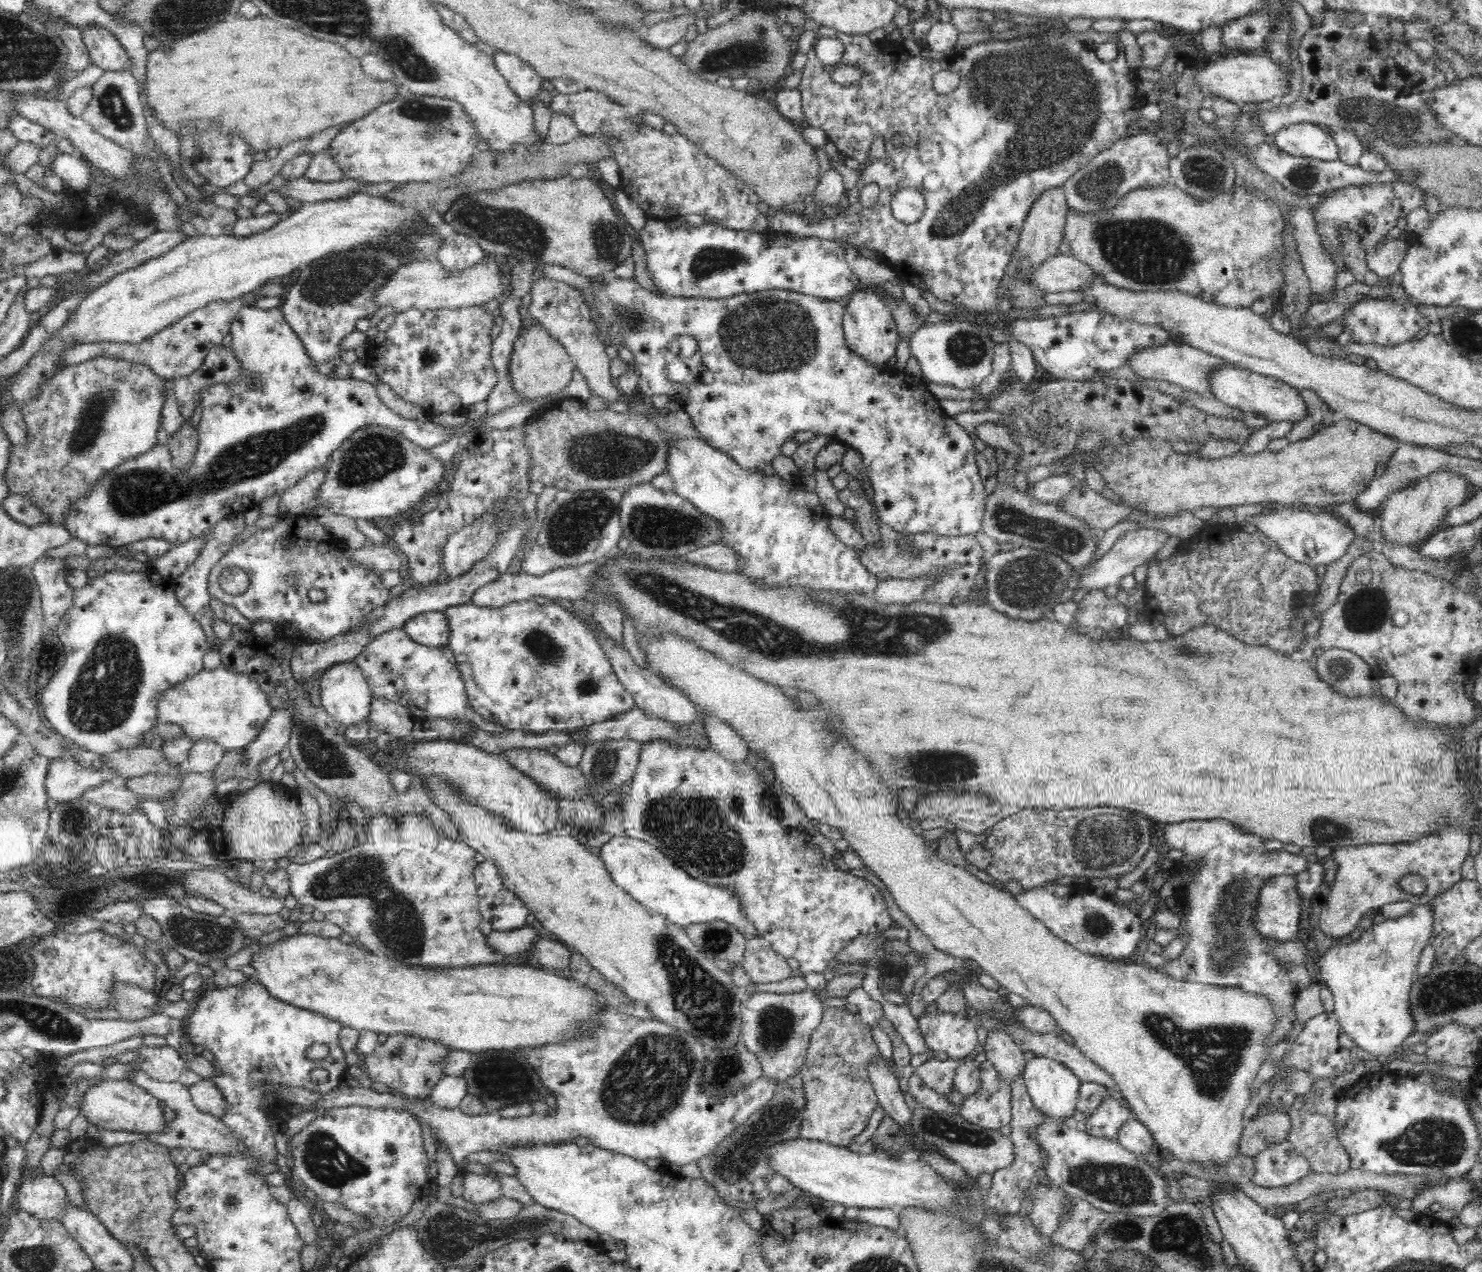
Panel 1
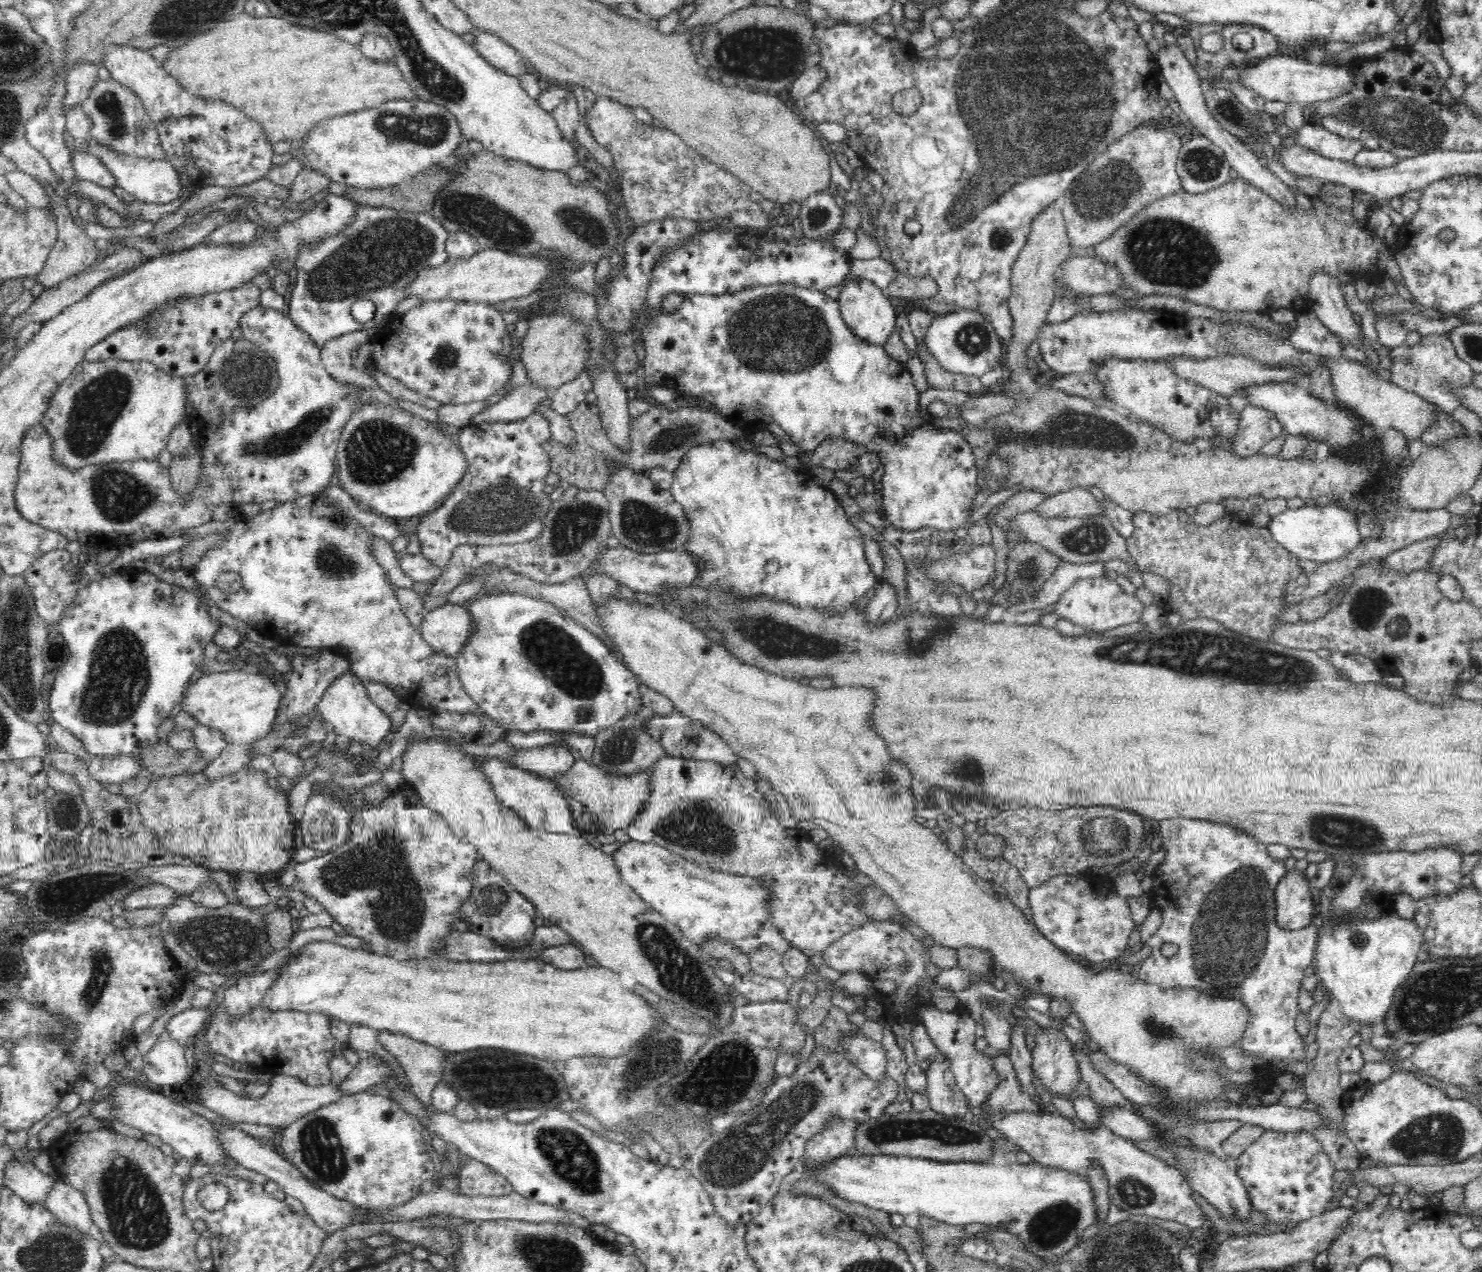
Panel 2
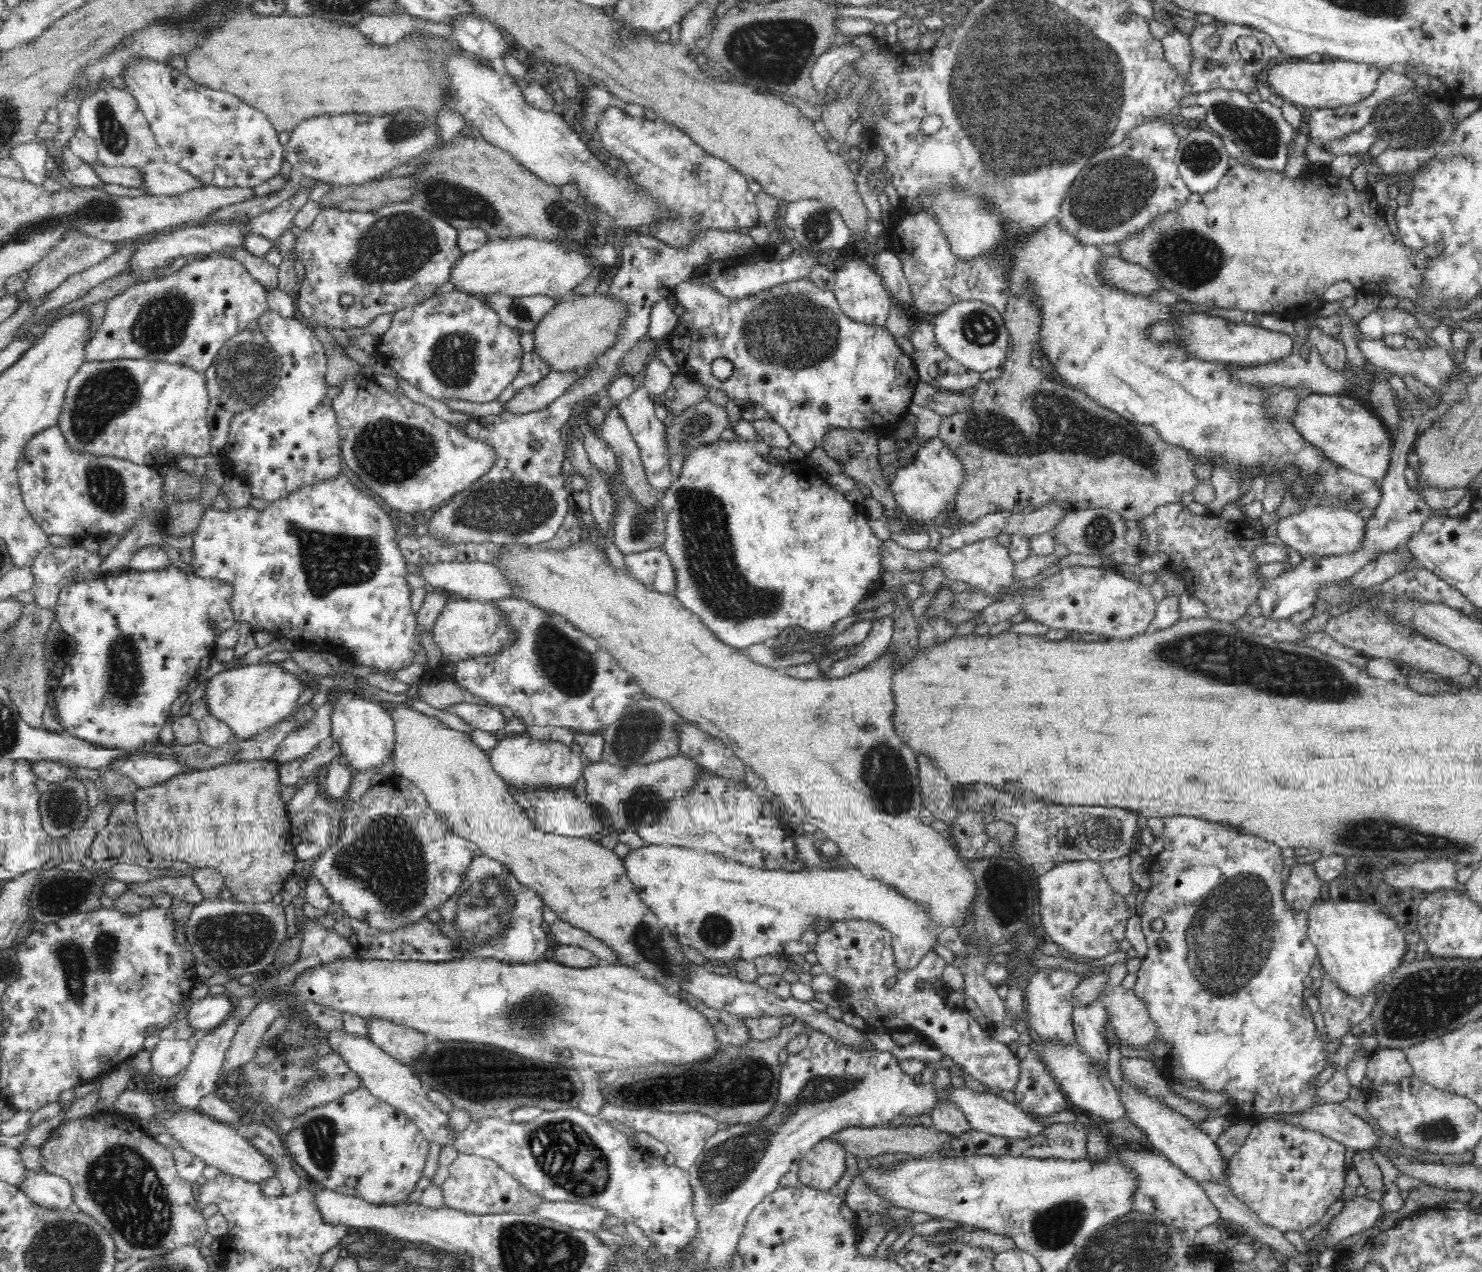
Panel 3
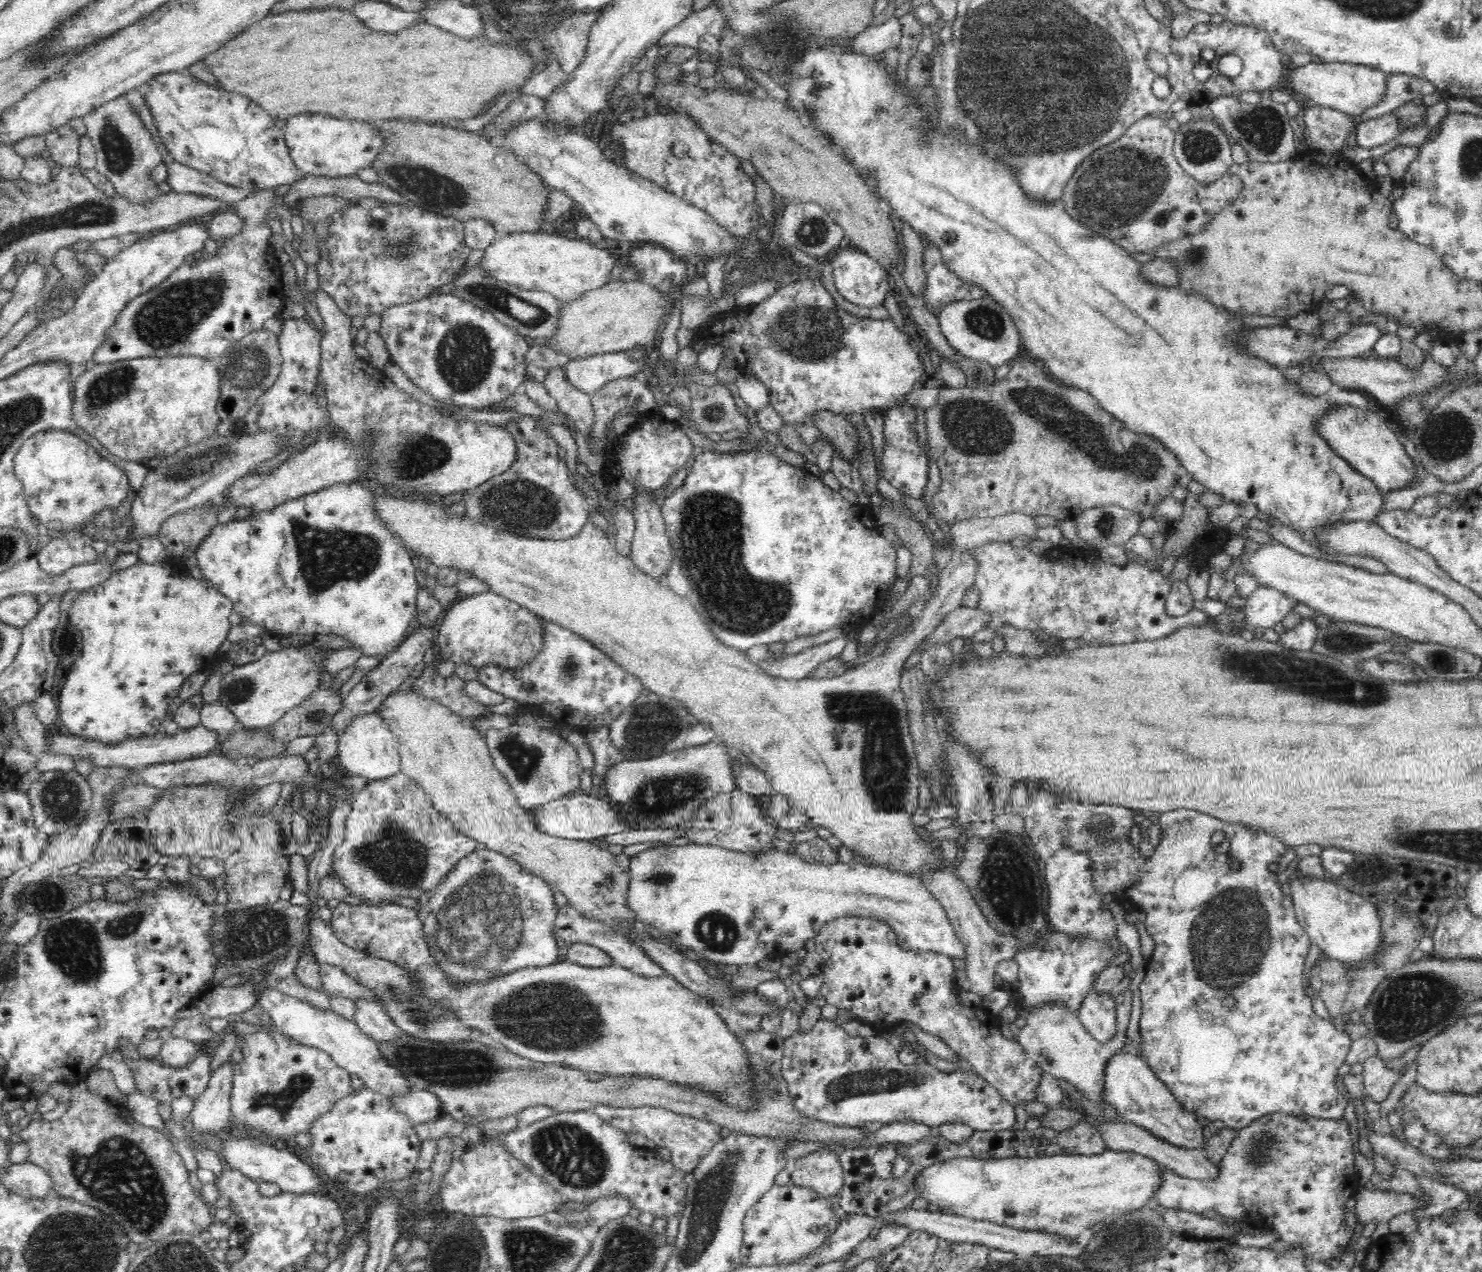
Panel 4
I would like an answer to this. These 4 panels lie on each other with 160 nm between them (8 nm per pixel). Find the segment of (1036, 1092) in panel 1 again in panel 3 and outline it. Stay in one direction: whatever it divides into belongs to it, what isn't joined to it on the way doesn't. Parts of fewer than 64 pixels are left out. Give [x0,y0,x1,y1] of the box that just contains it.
[1024,968,1085,1043]

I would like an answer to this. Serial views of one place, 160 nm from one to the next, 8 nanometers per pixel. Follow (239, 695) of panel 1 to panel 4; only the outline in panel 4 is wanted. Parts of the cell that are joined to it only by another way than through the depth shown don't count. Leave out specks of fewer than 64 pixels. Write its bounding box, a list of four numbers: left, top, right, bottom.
[219,643,332,729]

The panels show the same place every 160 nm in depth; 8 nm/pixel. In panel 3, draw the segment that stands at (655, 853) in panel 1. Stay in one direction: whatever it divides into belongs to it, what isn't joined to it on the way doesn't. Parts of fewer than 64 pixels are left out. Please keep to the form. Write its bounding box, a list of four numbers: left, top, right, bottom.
[624,845,945,969]

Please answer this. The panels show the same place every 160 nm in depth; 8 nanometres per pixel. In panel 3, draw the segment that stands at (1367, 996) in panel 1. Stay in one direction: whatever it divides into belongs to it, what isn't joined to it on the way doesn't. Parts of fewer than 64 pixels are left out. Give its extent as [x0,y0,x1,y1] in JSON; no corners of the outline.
[1306,897,1408,997]

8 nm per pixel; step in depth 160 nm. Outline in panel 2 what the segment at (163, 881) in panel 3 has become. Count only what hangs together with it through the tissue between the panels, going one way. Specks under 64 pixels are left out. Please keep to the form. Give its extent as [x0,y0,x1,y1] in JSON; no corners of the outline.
[123,883,188,909]

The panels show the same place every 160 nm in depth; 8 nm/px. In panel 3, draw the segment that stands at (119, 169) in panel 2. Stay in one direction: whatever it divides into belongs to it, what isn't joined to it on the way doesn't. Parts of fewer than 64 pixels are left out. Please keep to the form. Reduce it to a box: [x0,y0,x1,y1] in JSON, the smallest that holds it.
[140,158,205,195]

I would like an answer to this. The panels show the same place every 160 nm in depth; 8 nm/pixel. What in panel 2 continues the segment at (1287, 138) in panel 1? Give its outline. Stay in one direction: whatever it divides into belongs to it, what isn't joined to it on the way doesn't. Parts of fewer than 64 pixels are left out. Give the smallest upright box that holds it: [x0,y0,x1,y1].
[1288,121,1365,162]

